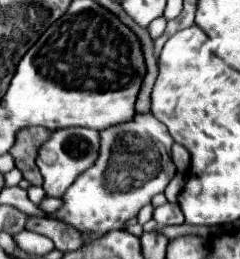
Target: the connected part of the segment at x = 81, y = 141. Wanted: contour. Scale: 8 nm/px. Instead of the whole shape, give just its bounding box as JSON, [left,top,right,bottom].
[38,127,100,197]

